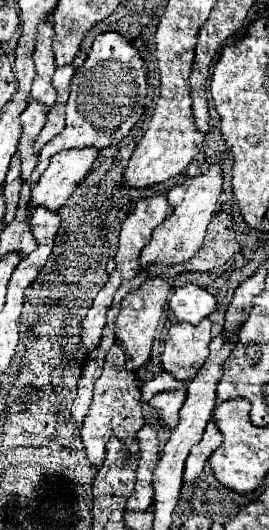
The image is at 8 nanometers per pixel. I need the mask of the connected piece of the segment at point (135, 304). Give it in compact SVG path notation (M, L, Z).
M147 278L139 286L139 290L127 294L121 302L121 310L119 310L117 320L115 320L115 342L123 346L125 356L129 358L127 364L125 364L129 372L141 370L149 360L151 346L153 346L153 340L155 340L155 330L157 330L159 318L163 316L163 306L167 302L169 290L171 290L169 282L165 282L161 278Z

